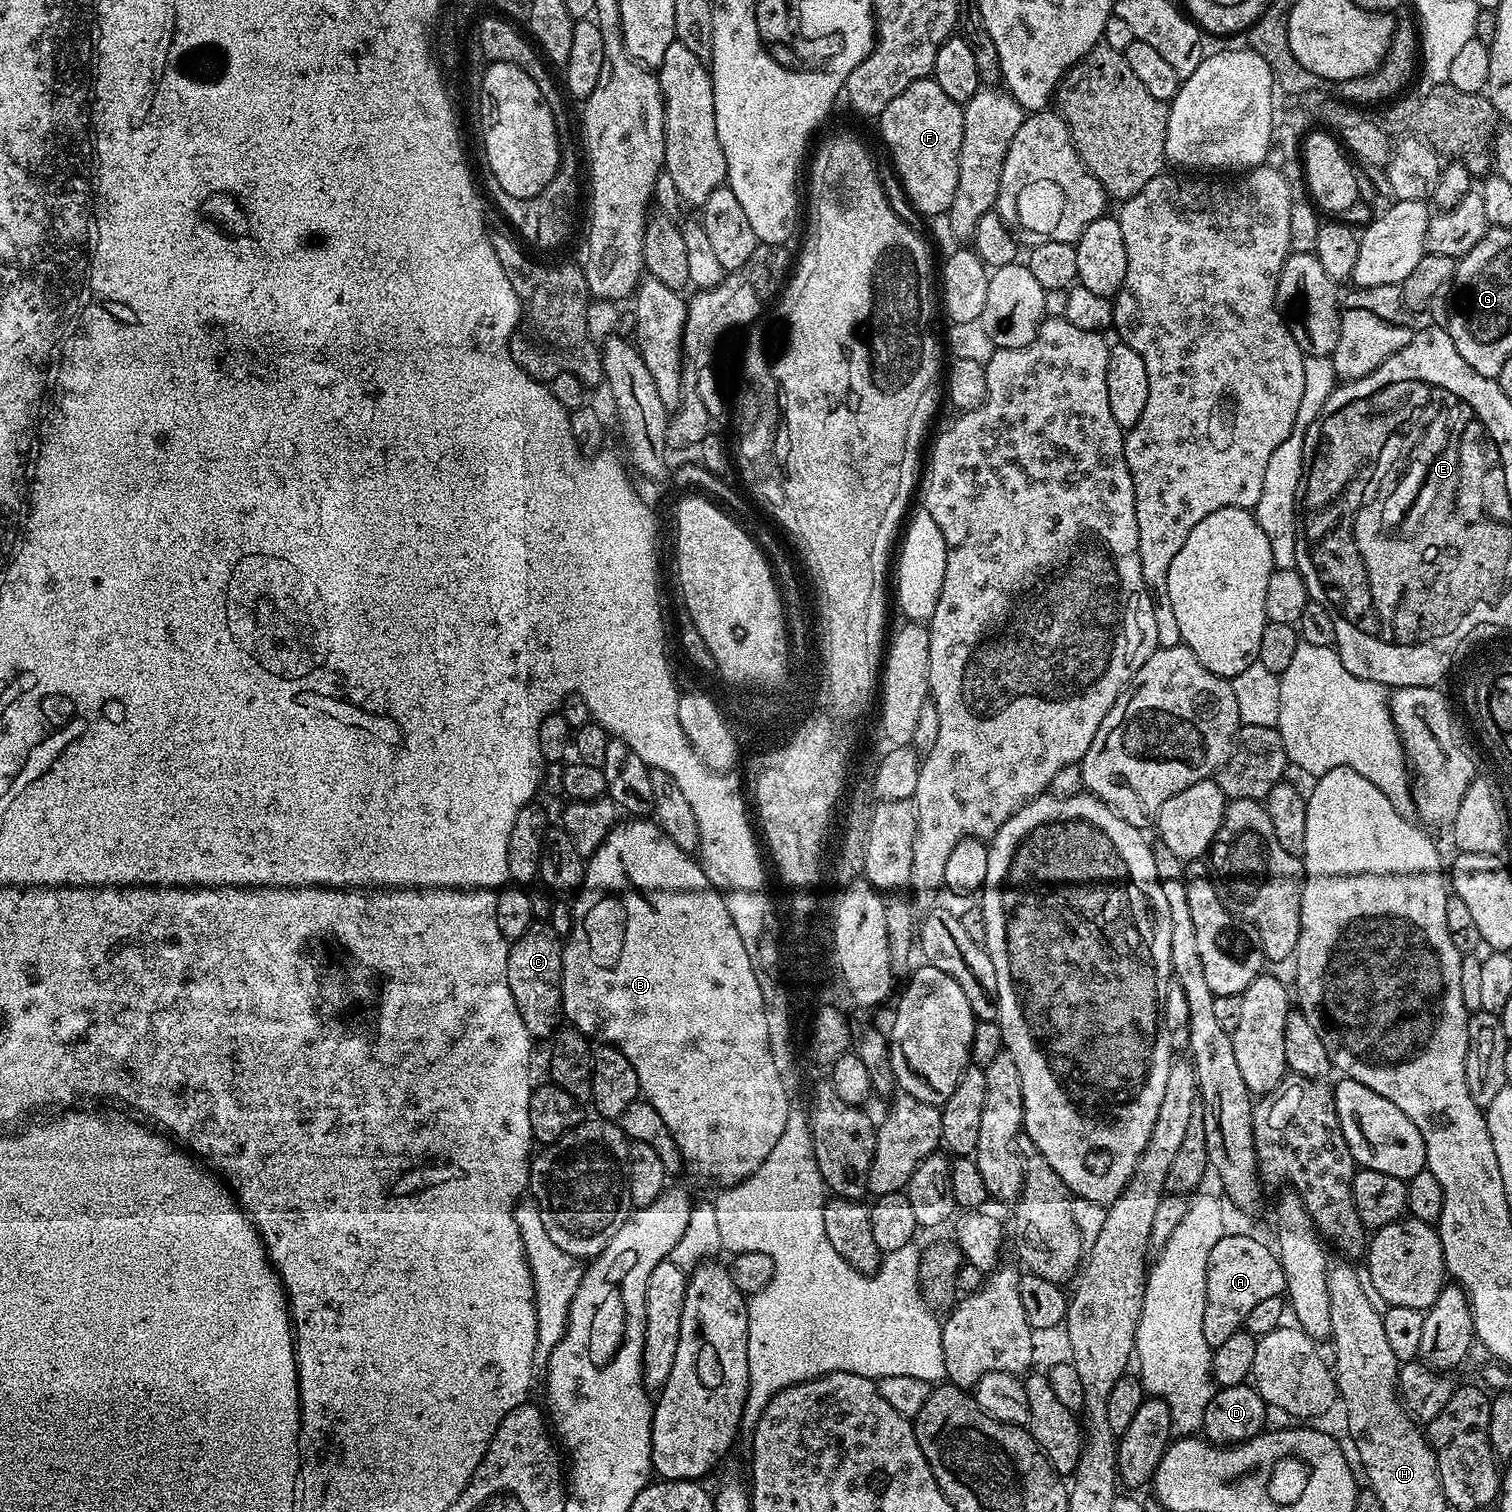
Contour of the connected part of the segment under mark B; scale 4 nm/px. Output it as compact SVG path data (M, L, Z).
M624 819L614 825L610 834L606 834L602 846L598 846L595 854L587 857L584 881L580 883L571 901L572 929L563 941L564 957L560 979L562 1016L583 1036L600 1044L611 1044L613 1048L626 1054L626 1062L630 1062L630 1066L634 1066L634 1074L638 1074L640 1096L647 1100L650 1106L654 1106L662 1122L666 1122L680 1151L681 1161L687 1167L689 1164L698 1175L705 1176L708 1180L717 1180L720 1186L734 1185L758 1170L770 1154L770 1150L774 1149L774 1144L786 1128L790 1105L790 1099L784 1093L786 1080L777 1073L777 1067L774 1066L771 1057L763 995L758 988L757 979L754 978L748 951L742 942L742 934L738 934L734 918L730 918L730 910L726 910L722 893L708 882L703 867L689 853L674 846L674 842L670 842L670 838L660 831L659 824L651 819Z

